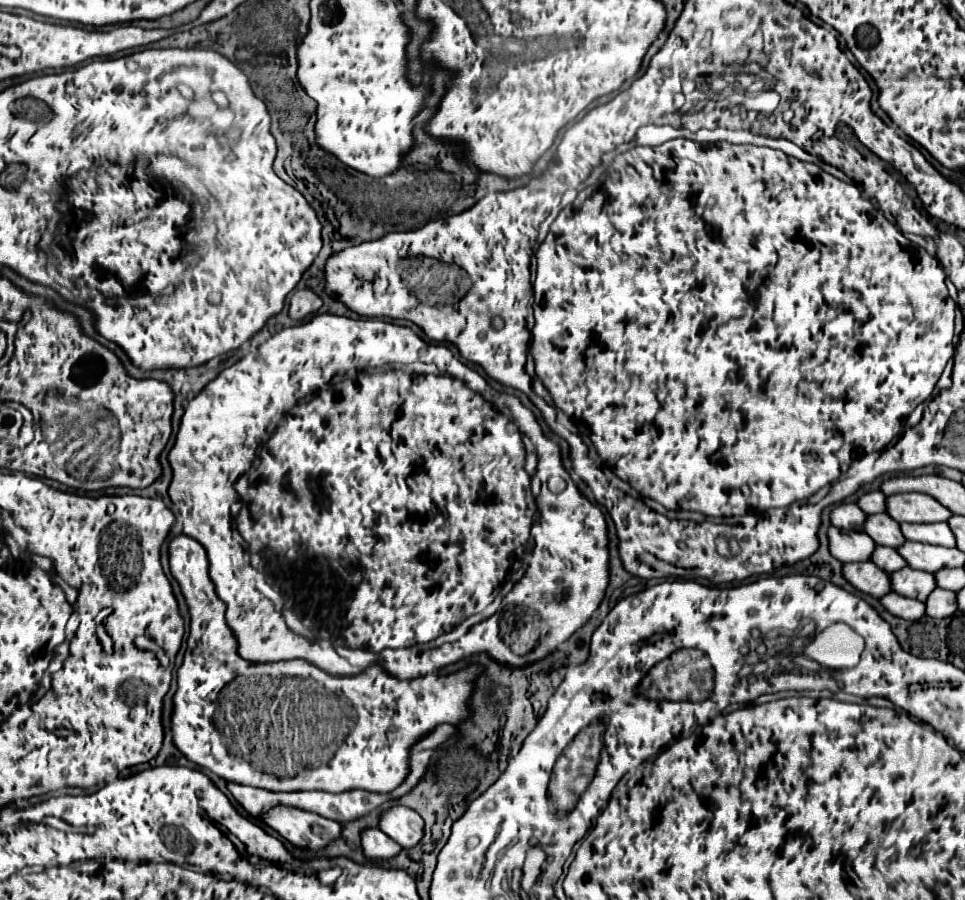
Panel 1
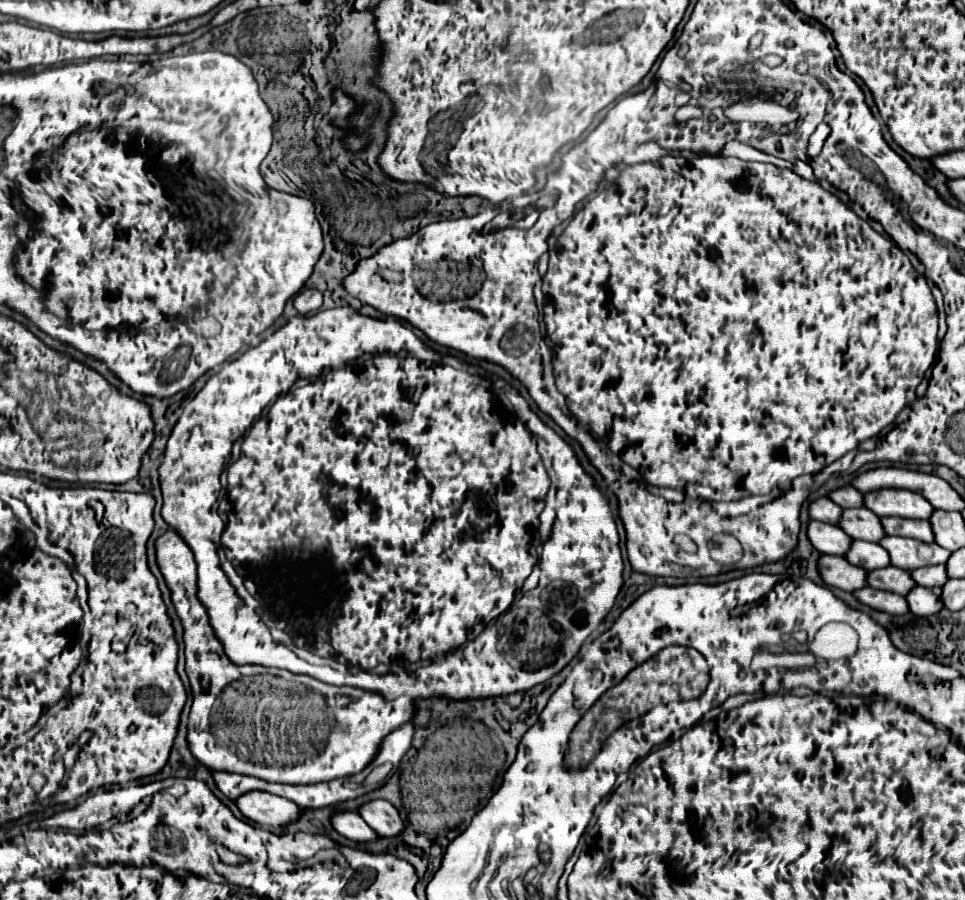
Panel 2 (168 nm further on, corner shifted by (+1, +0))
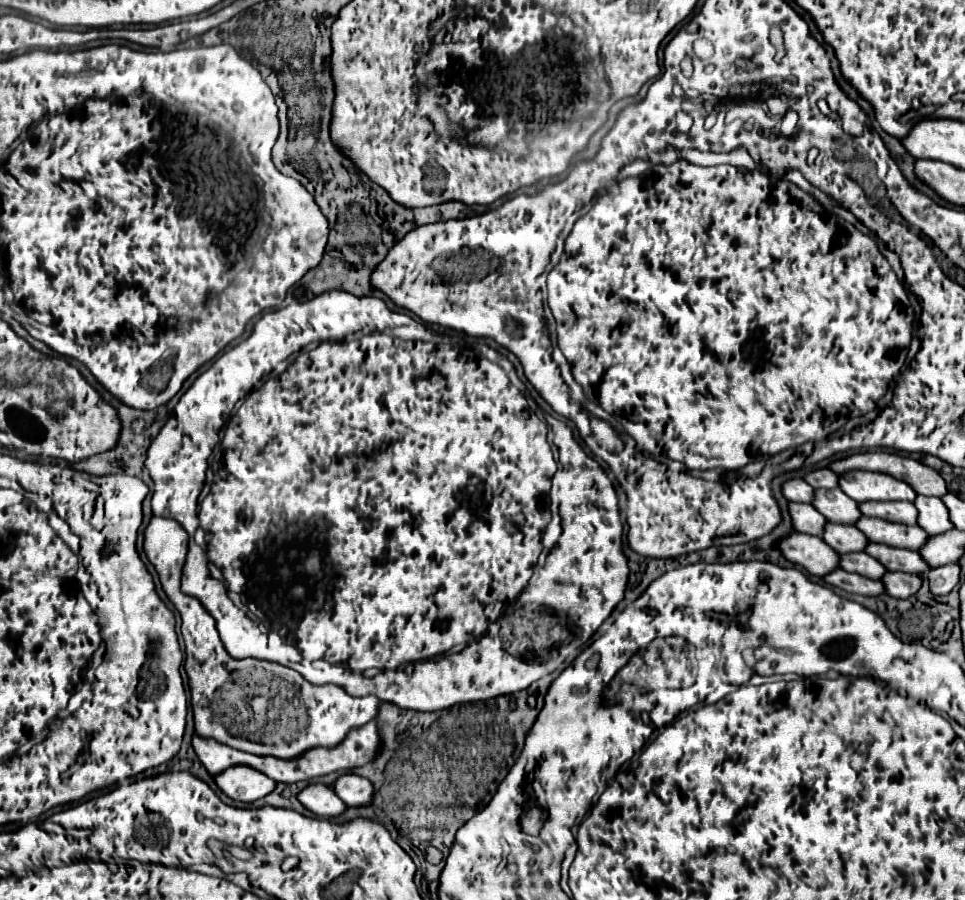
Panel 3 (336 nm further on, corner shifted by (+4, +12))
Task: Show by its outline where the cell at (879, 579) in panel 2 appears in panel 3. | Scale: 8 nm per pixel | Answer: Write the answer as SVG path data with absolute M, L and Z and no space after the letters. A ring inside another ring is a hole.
M847 552L839 556L839 566L847 572L855 572L873 580L879 580L887 570L883 570L883 566L879 566L879 562L875 562L875 558L871 558L865 552Z

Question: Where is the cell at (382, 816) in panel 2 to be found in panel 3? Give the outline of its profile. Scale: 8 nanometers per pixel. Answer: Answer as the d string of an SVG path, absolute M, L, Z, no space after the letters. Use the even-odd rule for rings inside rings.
M341 774L333 784L333 792L347 806L365 806L373 798L371 782L359 774Z

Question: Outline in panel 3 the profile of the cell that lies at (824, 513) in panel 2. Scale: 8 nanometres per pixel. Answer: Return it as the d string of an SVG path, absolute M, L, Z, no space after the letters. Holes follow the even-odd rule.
M801 478L787 480L781 486L781 490L783 490L783 496L793 502L811 502L811 498L813 498L813 488L807 482L803 482Z

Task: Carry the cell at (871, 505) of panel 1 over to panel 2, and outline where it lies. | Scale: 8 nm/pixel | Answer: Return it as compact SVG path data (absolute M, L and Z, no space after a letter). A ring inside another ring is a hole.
M846 486L840 490L830 492L830 498L838 502L842 508L862 508L864 506L864 494L856 490L854 486Z

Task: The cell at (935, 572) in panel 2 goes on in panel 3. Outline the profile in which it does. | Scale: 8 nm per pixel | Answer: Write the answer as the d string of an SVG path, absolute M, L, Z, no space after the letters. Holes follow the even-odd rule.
M869 542L865 552L869 556L873 556L875 560L879 560L887 570L901 570L901 572L911 572L911 574L923 572L927 576L929 566L923 564L919 554L913 552L913 550L893 548L893 546L879 544L879 542Z

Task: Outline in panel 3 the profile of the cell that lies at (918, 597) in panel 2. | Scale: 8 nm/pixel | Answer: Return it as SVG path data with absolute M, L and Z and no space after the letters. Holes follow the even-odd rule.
M885 572L881 576L881 582L885 586L885 592L893 598L909 598L921 586L917 574L899 574L899 572Z

